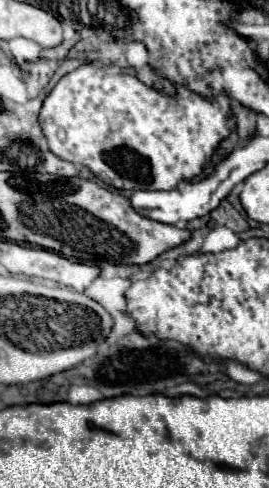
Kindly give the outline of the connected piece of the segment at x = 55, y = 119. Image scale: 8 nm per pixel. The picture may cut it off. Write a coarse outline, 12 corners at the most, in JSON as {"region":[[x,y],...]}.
{"region":[[85,63],[41,107],[49,149],[119,191],[203,173],[227,103]]}

